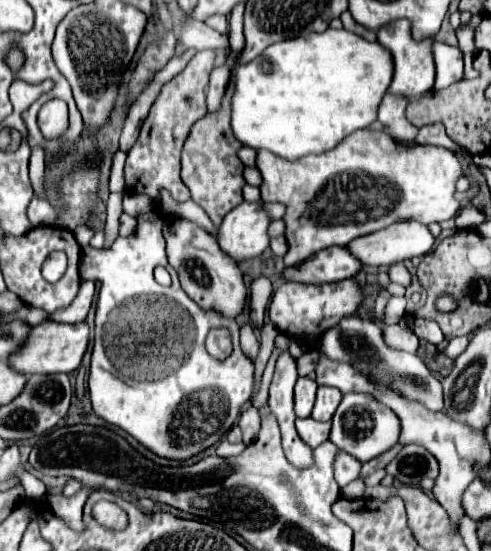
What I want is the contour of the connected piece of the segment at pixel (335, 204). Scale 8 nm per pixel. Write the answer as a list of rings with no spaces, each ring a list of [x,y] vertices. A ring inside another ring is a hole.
[[[357,130],[347,136],[341,146],[335,146],[323,154],[309,154],[299,160],[283,160],[269,150],[259,150],[257,168],[263,174],[261,196],[263,202],[283,202],[285,204],[285,238],[289,244],[283,256],[287,266],[301,264],[305,258],[329,246],[345,246],[353,238],[387,228],[393,222],[415,220],[421,224],[443,222],[455,218],[461,202],[455,200],[455,182],[461,176],[461,162],[455,152],[441,146],[409,146],[405,142],[395,142],[385,132]]]

